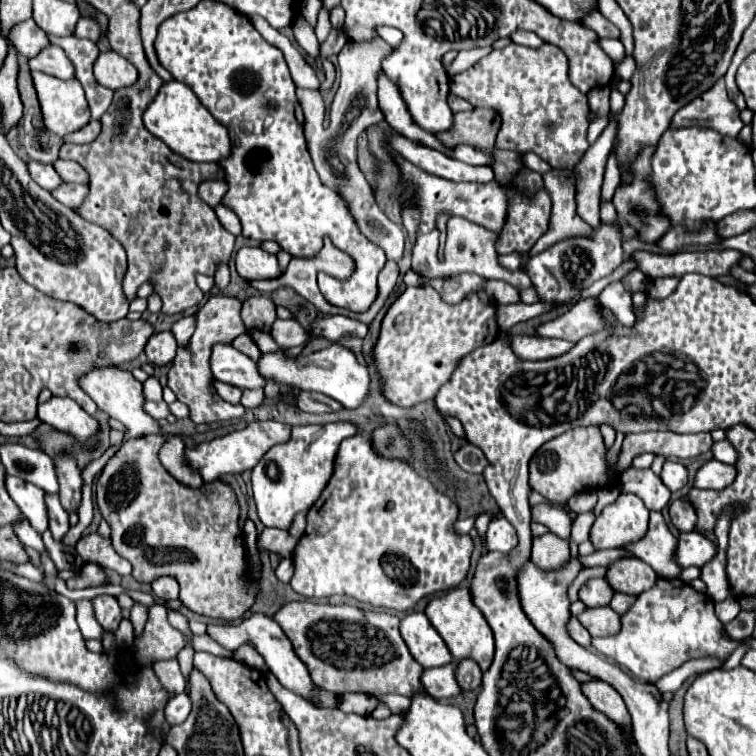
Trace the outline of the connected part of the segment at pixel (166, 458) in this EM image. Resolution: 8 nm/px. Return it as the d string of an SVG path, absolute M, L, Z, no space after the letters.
M167 434L165 438L167 438L167 442L163 444L159 452L159 459L163 466L165 466L165 468L171 472L171 476L175 476L179 482L189 484L189 486L193 486L193 488L199 488L199 486L203 484L203 480L201 480L199 472L195 472L191 466L187 466L185 458L183 458L183 456L185 456L183 442L181 442L177 436L173 436L173 434Z

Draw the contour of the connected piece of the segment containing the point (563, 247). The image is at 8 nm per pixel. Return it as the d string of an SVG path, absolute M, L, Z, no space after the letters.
M601 220L601 224L593 228L591 236L573 236L559 240L541 254L533 256L527 264L527 274L543 302L561 302L577 296L577 292L591 286L595 280L609 276L621 264L621 260L623 248L619 226Z

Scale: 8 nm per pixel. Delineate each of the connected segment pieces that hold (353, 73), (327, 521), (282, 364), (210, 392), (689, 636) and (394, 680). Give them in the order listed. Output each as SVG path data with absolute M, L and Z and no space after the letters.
M379 38L373 42L361 42L361 44L347 42L345 48L339 52L341 86L339 86L339 90L331 102L331 110L329 110L329 120L331 120L329 128L327 128L329 142L325 142L321 152L315 154L321 158L333 158L333 160L315 160L315 170L325 186L333 188L339 196L343 196L359 232L367 240L371 240L373 244L383 248L389 260L399 262L403 256L405 234L397 224L393 224L381 212L381 208L375 202L371 184L365 180L365 176L361 174L361 170L357 166L357 136L363 130L367 130L371 124L377 124L383 120L383 114L377 106L377 72L381 70L381 60L383 60L383 56L387 56L387 52L391 52L391 46Z
M357 434L351 436L347 440L343 440L343 444L339 446L337 452L337 462L335 462L335 470L333 476L329 480L329 484L325 486L325 490L321 492L319 500L311 506L309 514L307 514L307 530L303 534L303 538L299 540L295 554L293 554L293 564L295 564L295 574L291 578L291 588L305 596L305 598L329 598L333 594L345 594L345 596L353 596L359 602L367 602L371 606L377 608L389 608L389 610L411 610L423 596L429 594L437 594L437 592L447 592L451 588L455 588L469 572L469 558L473 552L473 540L469 534L461 536L455 532L455 520L459 518L459 508L457 504L441 490L437 490L427 478L419 476L411 466L407 466L405 462L399 460L383 460L381 456L375 456L373 448L371 448L371 438L367 434Z
M331 344L307 356L297 356L297 364L295 358L289 358L285 350L261 354L261 358L257 360L257 370L265 380L275 380L279 386L285 384L297 390L315 390L327 394L337 402L341 402L345 408L357 408L367 398L369 384L371 384L369 370L363 364L359 364L359 360L351 350L339 344Z
M211 296L205 306L201 306L195 314L195 334L191 338L191 344L187 348L179 348L177 356L169 368L167 374L167 386L175 392L177 400L187 404L189 408L189 418L195 424L211 424L217 420L231 420L231 418L241 418L245 414L245 408L241 404L227 404L225 400L219 400L215 396L215 388L211 388L211 368L209 368L209 358L211 358L211 348L213 344L231 344L235 336L245 332L243 320L239 316L241 302L237 298L229 296Z
M663 578L653 590L639 594L635 604L621 614L621 630L615 636L593 638L593 648L631 670L637 678L653 684L691 658L721 656L725 660L737 648L737 642L723 636L723 624L713 612L709 596L693 590L679 578Z
M289 602L273 616L275 622L283 628L287 638L293 644L295 654L307 666L311 680L321 686L323 690L335 692L339 696L347 692L363 692L371 696L383 694L403 694L411 696L415 690L423 692L421 686L421 664L413 660L407 652L407 646L399 634L399 618L379 610L359 610L355 606L331 606L331 604L317 604L317 602Z

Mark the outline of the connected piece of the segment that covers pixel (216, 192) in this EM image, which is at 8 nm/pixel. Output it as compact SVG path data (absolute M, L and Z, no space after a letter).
M207 180L201 183L198 188L199 197L210 207L215 208L221 203L225 196L228 186L223 180Z

